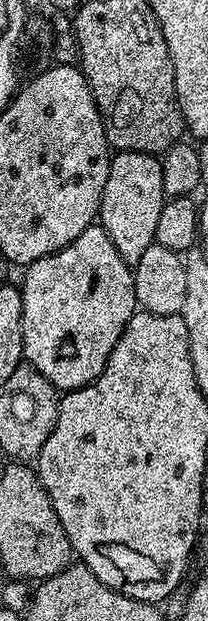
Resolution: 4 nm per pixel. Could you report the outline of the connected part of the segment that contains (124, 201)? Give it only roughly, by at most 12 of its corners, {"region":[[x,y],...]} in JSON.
{"region":[[110,157],[99,225],[129,267],[155,245],[160,157]]}

